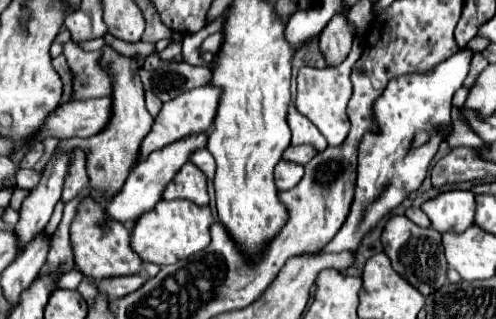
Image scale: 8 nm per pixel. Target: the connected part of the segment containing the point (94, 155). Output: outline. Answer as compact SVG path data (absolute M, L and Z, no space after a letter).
M110 46L102 48L102 58L100 58L100 68L112 78L112 116L106 124L104 130L94 134L92 138L68 138L60 140L57 149L66 152L70 147L80 147L88 150L88 162L86 170L90 176L90 184L96 190L104 190L106 198L112 198L124 184L126 176L130 174L132 166L136 164L138 158L138 148L144 136L150 132L150 126L154 118L148 114L144 106L144 88L140 82L140 64L136 56L124 56L116 52Z

